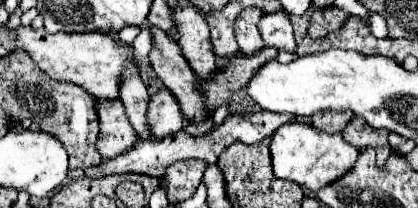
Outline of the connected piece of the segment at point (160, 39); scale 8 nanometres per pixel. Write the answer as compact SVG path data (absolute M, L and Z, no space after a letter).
M149 27L151 33L151 53L149 59L161 83L175 95L183 115L191 123L199 123L207 119L205 107L201 107L201 95L197 95L197 83L193 83L195 73L191 71L189 63L181 55L177 41L169 39L165 31L159 27Z

